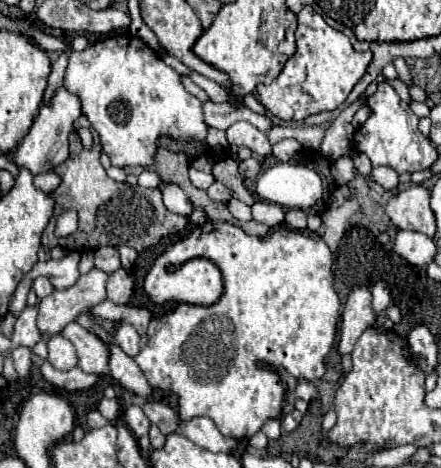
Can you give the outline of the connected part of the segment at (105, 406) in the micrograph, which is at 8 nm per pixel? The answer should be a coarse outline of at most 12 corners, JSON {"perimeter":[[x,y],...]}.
{"perimeter":[[102,399],[98,405],[108,421],[118,417],[118,399]]}

